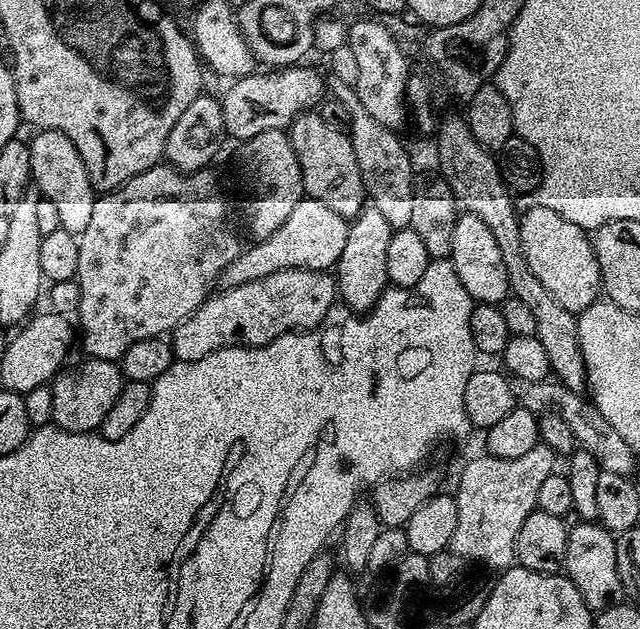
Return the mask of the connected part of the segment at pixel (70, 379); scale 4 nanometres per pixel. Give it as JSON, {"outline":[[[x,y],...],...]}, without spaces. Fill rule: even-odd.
{"outline":[[[90,358],[85,362],[87,364],[78,364],[75,368],[67,367],[59,371],[50,384],[54,403],[52,421],[57,427],[69,432],[97,433],[104,422],[104,414],[108,414],[116,398],[120,398],[124,377],[121,367],[113,360]]]}

